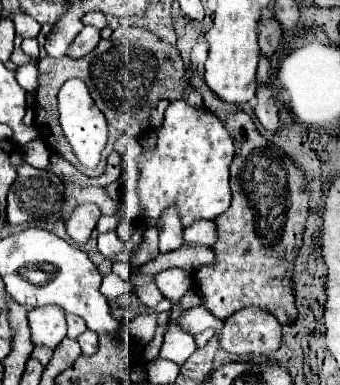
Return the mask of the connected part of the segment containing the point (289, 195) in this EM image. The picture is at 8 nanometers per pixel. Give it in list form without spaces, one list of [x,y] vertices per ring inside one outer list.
[[[201,74],[193,76],[193,84],[199,88],[205,108],[223,122],[223,126],[227,128],[235,144],[235,158],[231,162],[231,178],[229,178],[233,200],[227,212],[215,218],[219,240],[213,250],[217,254],[217,262],[213,266],[199,268],[195,272],[195,286],[203,296],[203,304],[221,320],[233,316],[241,308],[261,304],[261,306],[267,306],[281,324],[291,324],[297,318],[295,292],[293,292],[293,264],[303,244],[303,230],[309,216],[307,176],[279,146],[269,148],[269,142],[259,134],[249,114],[245,114],[239,106],[227,104],[219,100],[213,92],[209,92]]]

